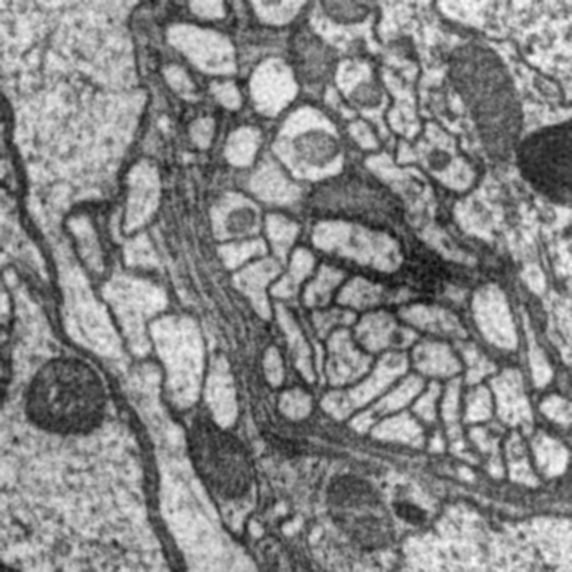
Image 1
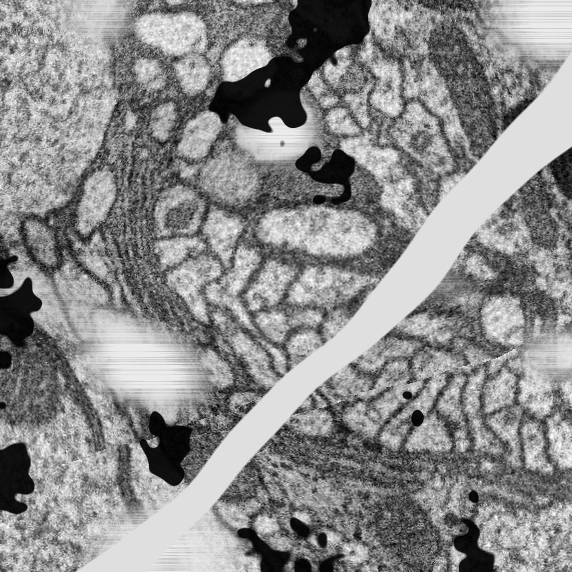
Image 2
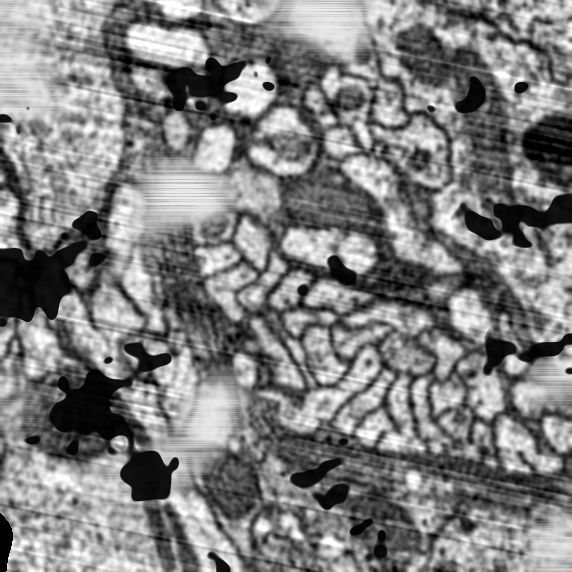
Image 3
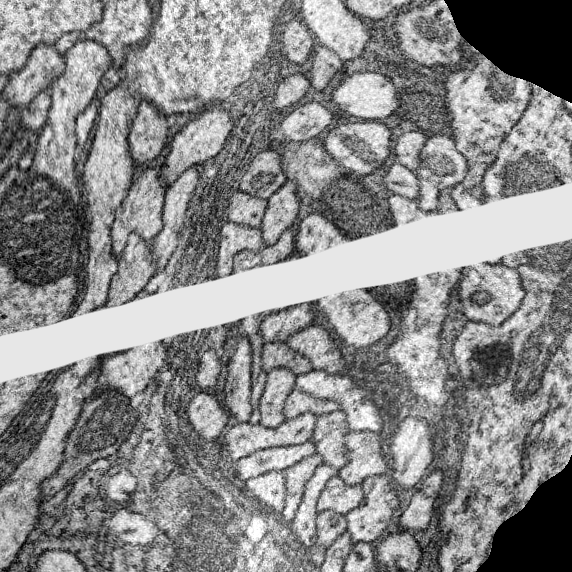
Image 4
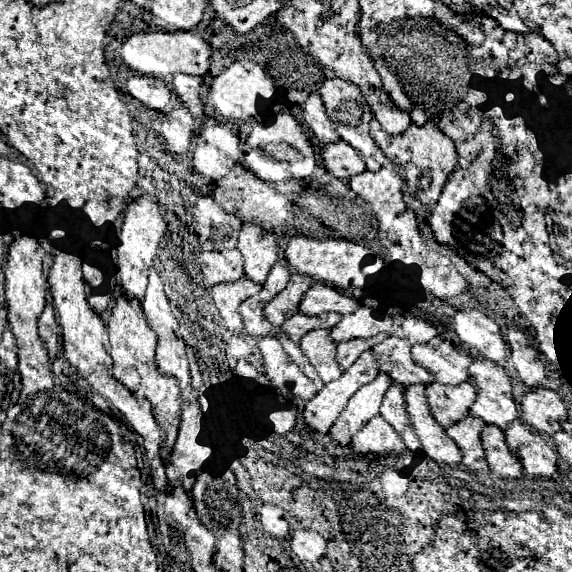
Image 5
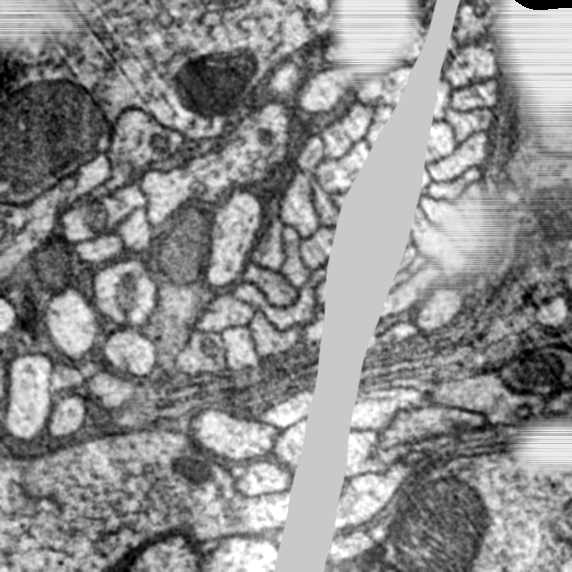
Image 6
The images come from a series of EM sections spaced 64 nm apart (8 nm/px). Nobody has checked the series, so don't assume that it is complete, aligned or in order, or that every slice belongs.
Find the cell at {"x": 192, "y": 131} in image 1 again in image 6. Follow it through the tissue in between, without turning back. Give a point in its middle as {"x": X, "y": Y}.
{"x": 107, "y": 390}

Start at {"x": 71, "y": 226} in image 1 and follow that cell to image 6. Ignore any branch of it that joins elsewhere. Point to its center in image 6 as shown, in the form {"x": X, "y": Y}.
{"x": 262, "y": 478}

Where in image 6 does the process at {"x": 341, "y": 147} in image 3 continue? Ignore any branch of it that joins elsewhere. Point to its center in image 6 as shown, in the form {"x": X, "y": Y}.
{"x": 136, "y": 234}

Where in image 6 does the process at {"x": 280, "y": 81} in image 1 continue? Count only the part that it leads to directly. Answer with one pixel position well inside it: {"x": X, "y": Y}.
{"x": 71, "y": 321}

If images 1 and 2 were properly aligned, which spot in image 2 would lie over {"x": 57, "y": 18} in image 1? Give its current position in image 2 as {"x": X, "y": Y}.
{"x": 47, "y": 35}

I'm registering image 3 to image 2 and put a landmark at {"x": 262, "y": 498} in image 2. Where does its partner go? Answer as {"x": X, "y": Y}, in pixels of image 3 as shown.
{"x": 259, "y": 500}

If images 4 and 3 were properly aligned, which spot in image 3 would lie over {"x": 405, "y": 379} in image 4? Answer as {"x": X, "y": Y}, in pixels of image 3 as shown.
{"x": 417, "y": 278}

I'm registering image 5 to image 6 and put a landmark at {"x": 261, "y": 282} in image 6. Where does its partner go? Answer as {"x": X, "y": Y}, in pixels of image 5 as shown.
{"x": 283, "y": 293}

